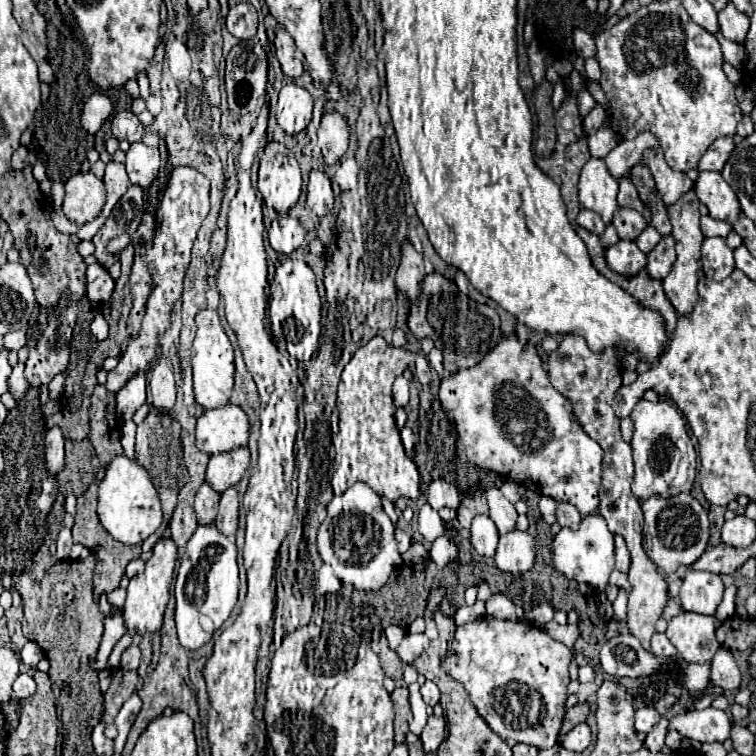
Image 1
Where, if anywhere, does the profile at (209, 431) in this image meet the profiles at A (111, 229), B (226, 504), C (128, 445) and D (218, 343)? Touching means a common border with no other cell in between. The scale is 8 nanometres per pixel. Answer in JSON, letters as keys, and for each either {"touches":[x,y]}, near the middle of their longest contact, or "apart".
{"A":"apart","B":"apart","C":"apart","D":{"touches":[218,407]}}

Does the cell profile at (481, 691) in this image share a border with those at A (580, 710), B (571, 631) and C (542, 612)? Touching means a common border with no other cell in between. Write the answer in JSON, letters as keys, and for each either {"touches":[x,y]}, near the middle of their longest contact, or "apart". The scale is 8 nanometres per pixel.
{"A":{"touches":[562,723]},"B":{"touches":[557,640]},"C":{"touches":[532,623]}}

